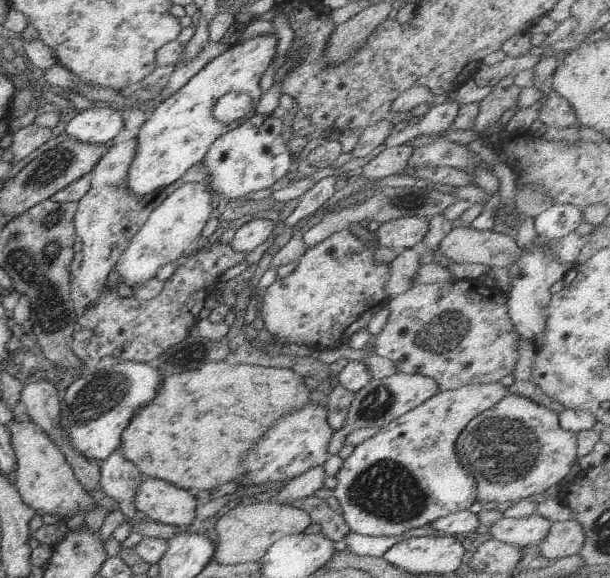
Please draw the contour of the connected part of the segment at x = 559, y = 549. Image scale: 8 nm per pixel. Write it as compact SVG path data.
M577 520L554 522L549 533L538 545L542 557L555 562L579 554L584 544L584 531Z

